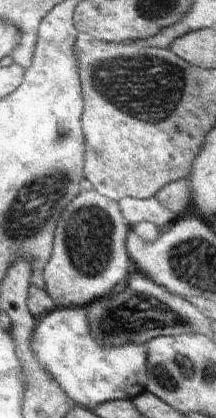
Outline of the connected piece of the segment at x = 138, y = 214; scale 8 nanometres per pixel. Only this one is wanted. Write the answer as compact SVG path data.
M124 197L119 200L118 206L130 228L144 221L155 224L160 229L162 226L167 228L176 219L176 215L166 210L154 197L147 199Z

